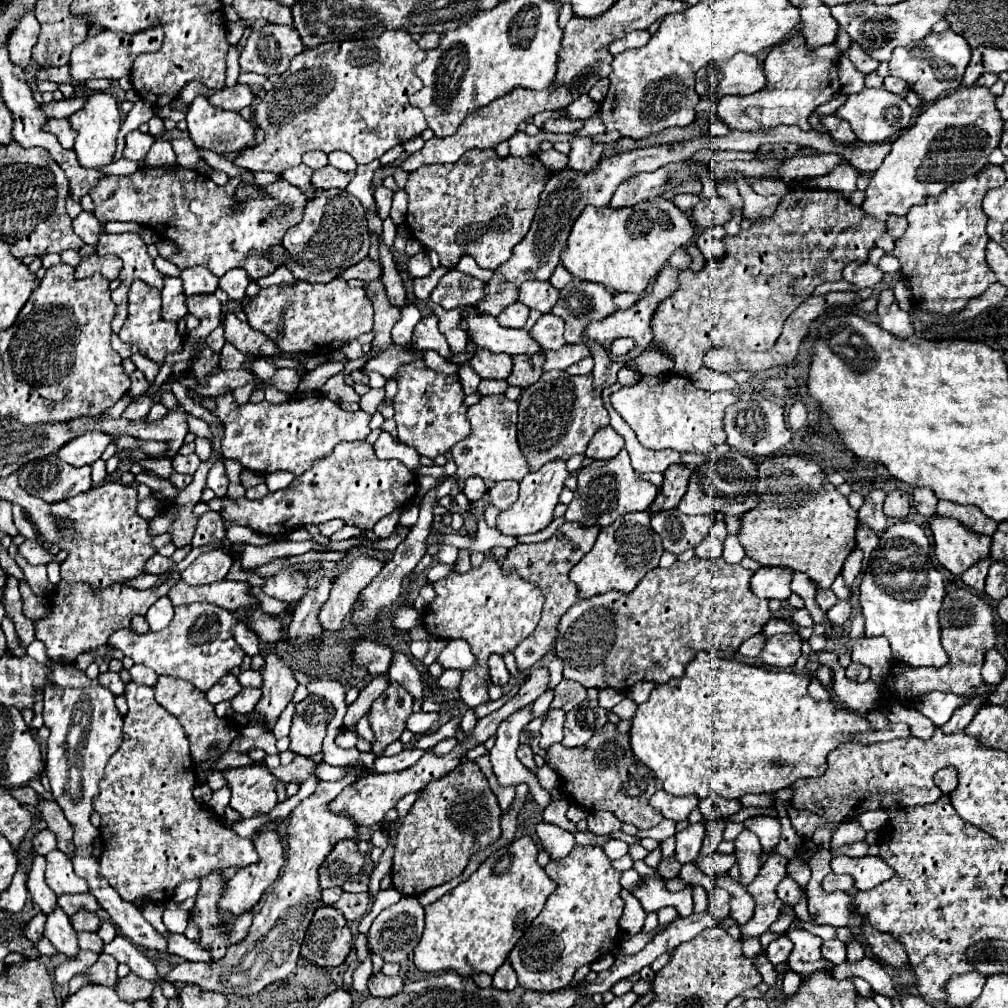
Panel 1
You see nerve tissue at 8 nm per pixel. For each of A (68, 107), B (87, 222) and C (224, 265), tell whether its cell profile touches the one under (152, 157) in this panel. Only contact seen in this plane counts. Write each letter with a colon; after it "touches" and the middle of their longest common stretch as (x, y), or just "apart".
A: apart
B: apart
C: touches (160, 167)

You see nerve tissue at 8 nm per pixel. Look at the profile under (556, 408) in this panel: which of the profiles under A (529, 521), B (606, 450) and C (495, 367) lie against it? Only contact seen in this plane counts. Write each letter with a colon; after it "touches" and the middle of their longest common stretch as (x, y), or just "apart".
A: touches (548, 463)
B: touches (593, 436)
C: apart

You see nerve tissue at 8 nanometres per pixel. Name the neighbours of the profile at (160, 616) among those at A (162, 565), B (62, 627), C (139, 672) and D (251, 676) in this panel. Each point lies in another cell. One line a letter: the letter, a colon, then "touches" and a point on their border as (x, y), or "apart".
A: apart
B: touches (150, 605)
C: apart
D: apart

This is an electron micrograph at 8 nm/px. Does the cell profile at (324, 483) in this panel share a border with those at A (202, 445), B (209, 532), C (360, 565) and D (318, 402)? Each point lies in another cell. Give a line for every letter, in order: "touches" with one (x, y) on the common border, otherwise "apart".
A: apart
B: touches (222, 518)
C: apart
D: touches (329, 452)

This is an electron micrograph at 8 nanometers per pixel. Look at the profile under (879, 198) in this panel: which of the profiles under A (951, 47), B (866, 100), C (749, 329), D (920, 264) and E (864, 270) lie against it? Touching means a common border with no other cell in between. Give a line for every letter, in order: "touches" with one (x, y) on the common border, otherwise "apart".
A: touches (945, 95)
B: touches (900, 133)
C: touches (869, 216)
D: touches (945, 188)
E: apart

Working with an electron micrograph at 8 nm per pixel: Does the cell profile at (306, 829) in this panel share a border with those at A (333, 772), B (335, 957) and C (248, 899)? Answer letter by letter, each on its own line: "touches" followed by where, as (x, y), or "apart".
A: touches (336, 779)
B: touches (306, 930)
C: touches (281, 868)

